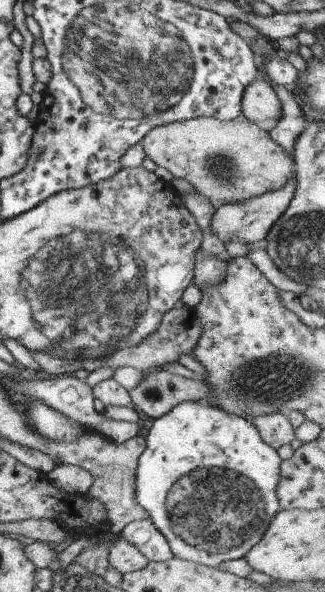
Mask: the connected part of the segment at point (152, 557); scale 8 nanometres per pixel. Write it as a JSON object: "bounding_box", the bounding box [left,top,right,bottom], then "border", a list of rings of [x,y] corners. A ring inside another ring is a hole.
{"bounding_box":[120,519,174,562],"border":[[[149,519],[129,523],[120,536],[137,547],[149,562],[165,562],[174,557],[166,538]]]}

